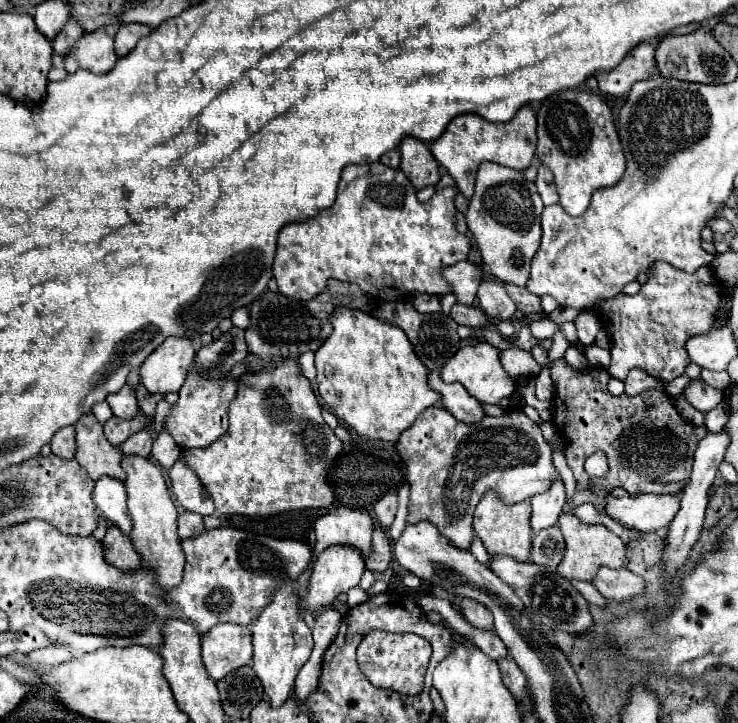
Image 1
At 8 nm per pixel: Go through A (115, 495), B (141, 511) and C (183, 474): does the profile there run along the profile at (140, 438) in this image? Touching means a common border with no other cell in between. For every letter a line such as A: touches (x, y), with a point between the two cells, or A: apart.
A: apart
B: touches (136, 455)
C: apart

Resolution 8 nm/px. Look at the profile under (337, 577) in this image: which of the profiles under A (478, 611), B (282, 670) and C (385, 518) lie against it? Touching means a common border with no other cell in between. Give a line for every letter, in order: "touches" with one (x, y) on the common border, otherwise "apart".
A: apart
B: touches (298, 605)
C: apart

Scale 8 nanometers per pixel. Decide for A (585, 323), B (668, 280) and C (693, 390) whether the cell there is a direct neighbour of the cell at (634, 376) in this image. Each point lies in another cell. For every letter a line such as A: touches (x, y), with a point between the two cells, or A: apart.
A: apart
B: touches (645, 372)
C: apart

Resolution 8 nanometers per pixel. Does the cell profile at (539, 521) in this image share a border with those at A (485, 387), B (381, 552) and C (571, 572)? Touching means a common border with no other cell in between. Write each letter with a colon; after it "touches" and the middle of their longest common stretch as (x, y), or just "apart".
A: apart
B: apart
C: touches (561, 515)

